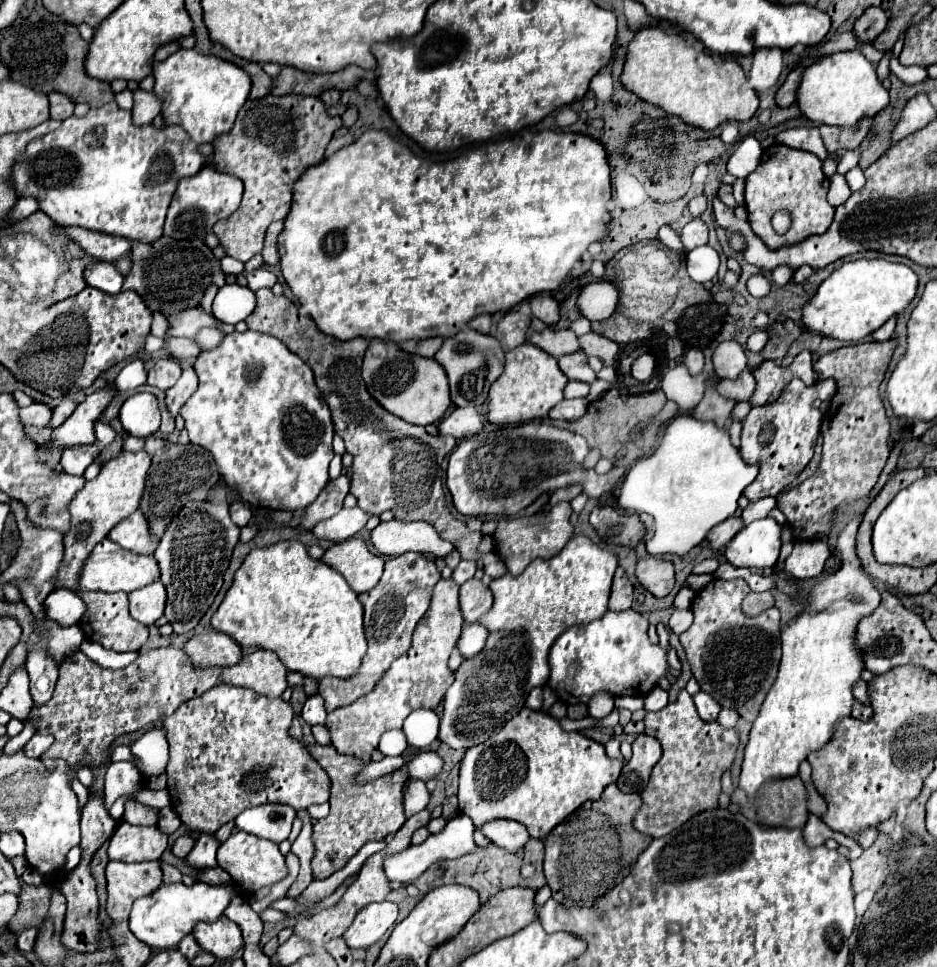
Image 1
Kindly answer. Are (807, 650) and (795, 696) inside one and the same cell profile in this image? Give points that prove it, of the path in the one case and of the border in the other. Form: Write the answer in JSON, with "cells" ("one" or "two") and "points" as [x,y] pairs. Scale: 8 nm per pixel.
{"cells":"one","points":[[797,683]]}

